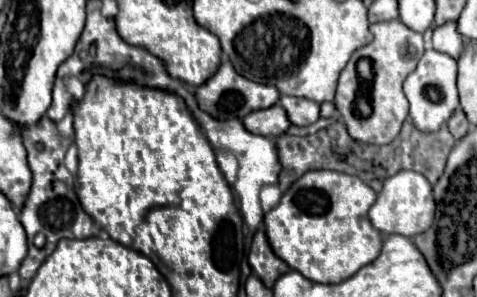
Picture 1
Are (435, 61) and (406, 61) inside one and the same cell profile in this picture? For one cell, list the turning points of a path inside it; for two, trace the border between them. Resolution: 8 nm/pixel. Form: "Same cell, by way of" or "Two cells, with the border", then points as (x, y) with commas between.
Two cells, with the border (409, 118), (409, 103), (403, 90), (403, 84), (406, 77), (418, 66), (427, 47)

